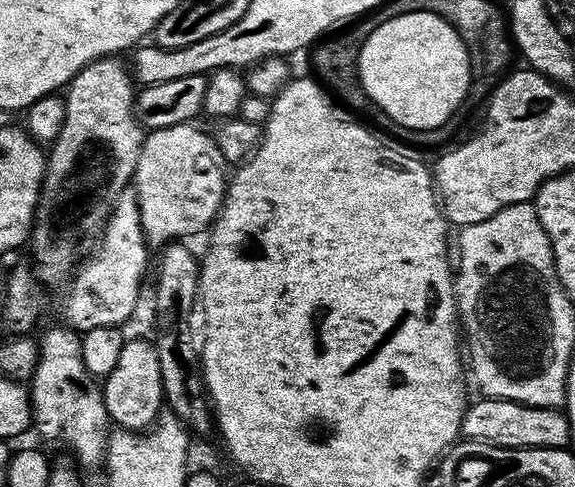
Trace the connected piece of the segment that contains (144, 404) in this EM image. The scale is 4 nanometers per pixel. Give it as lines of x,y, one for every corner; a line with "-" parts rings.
148,338
123,343
119,361
103,379
103,394
109,418
118,428
141,433
157,422
165,395
157,350

